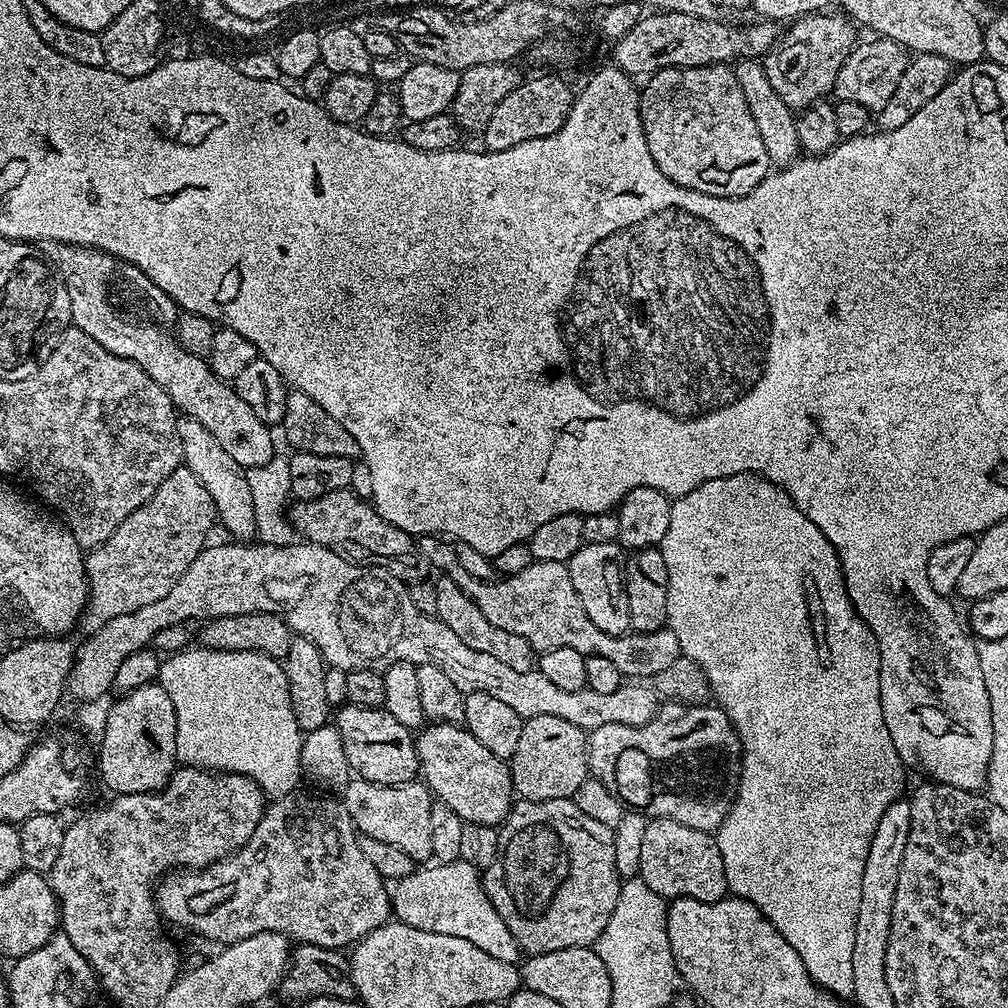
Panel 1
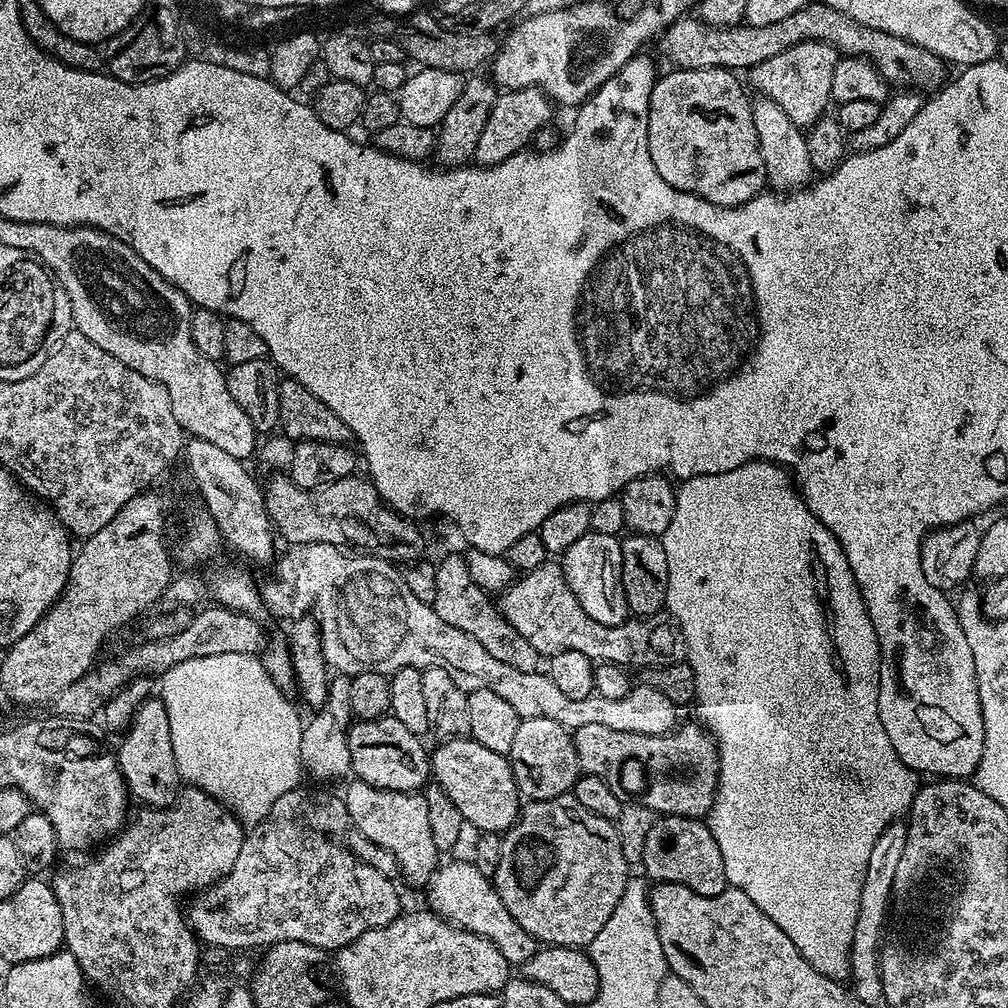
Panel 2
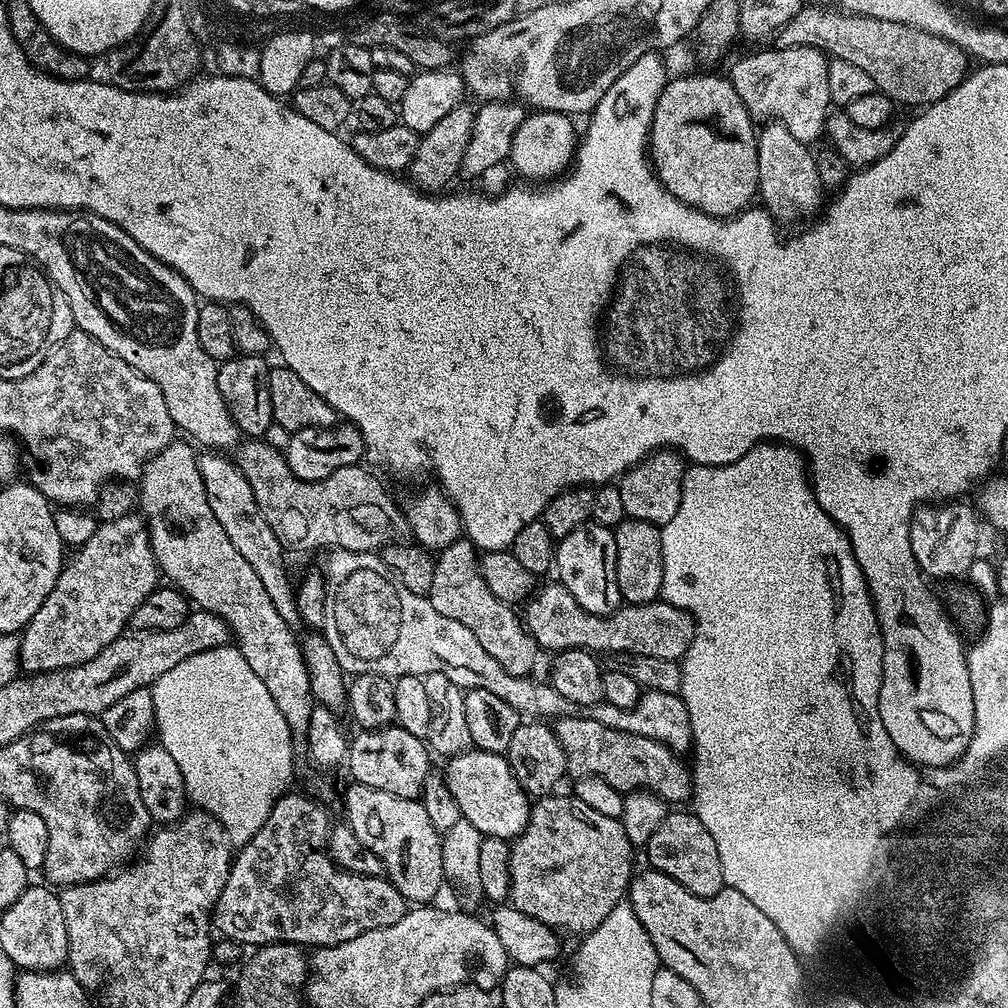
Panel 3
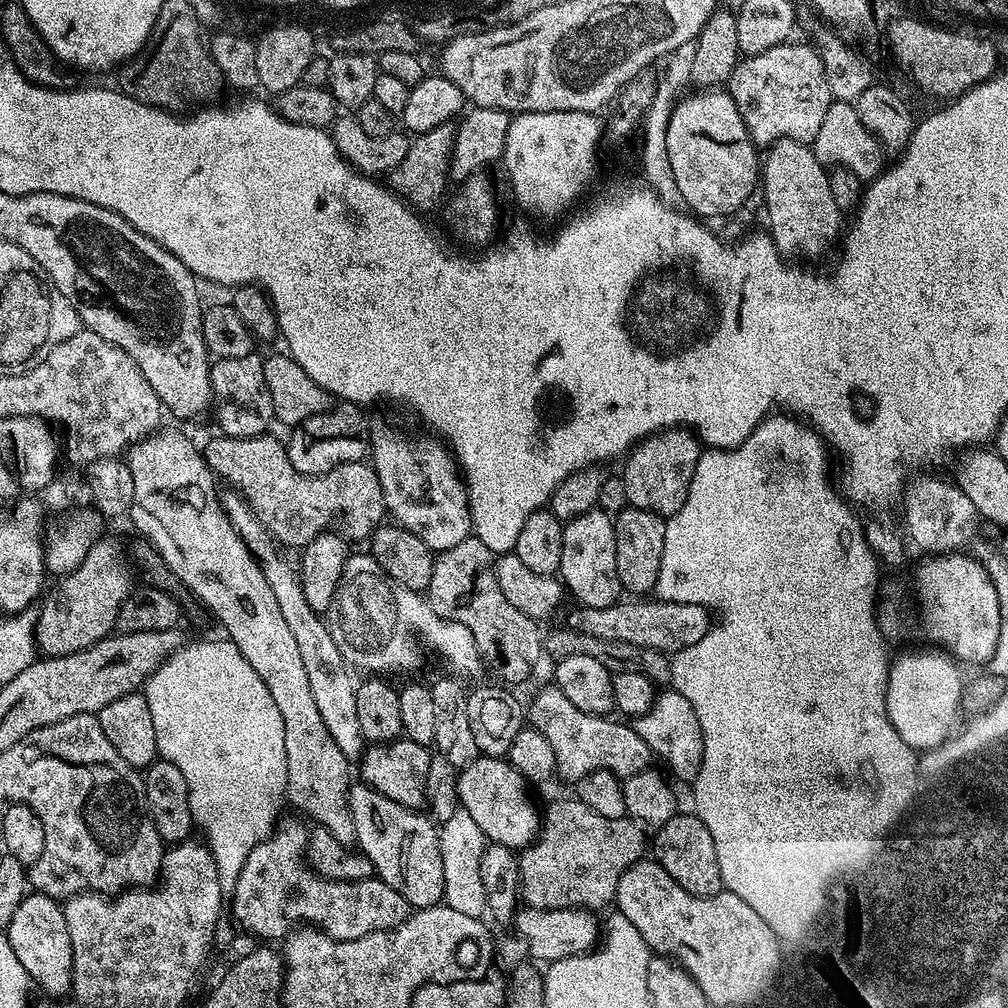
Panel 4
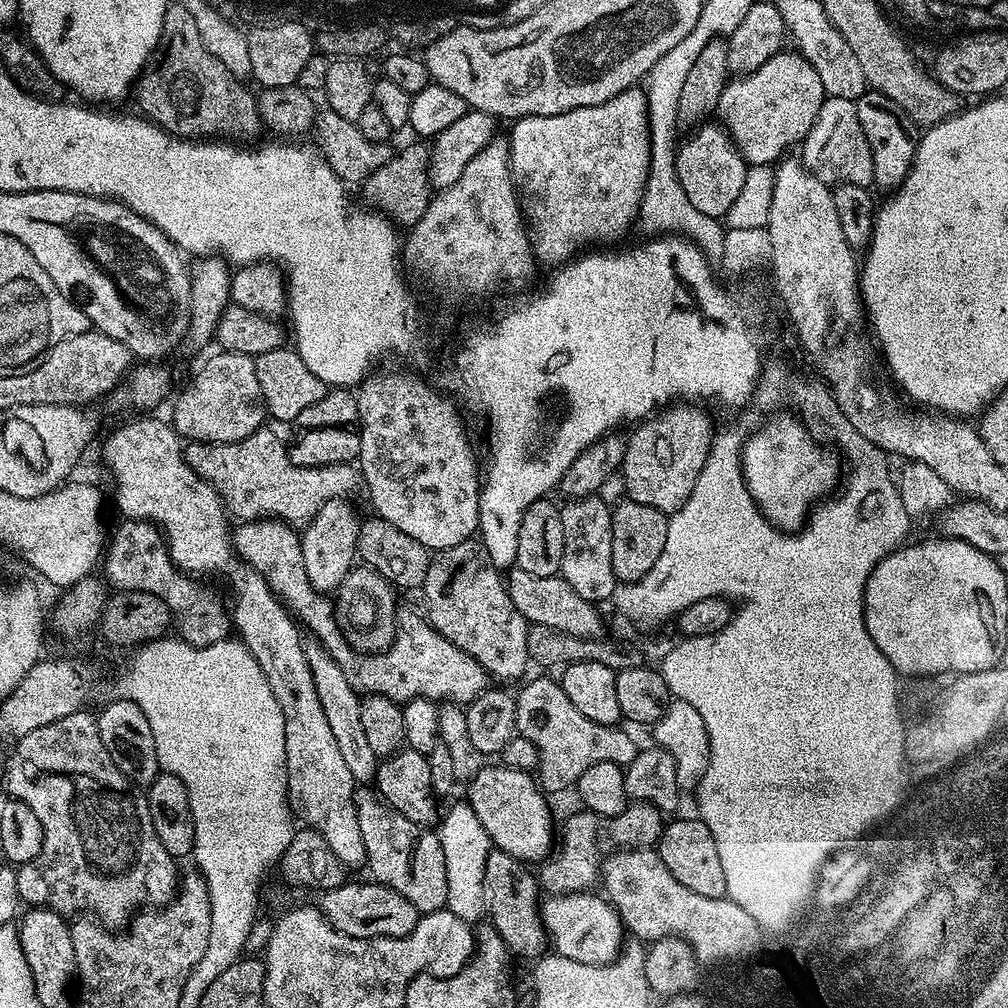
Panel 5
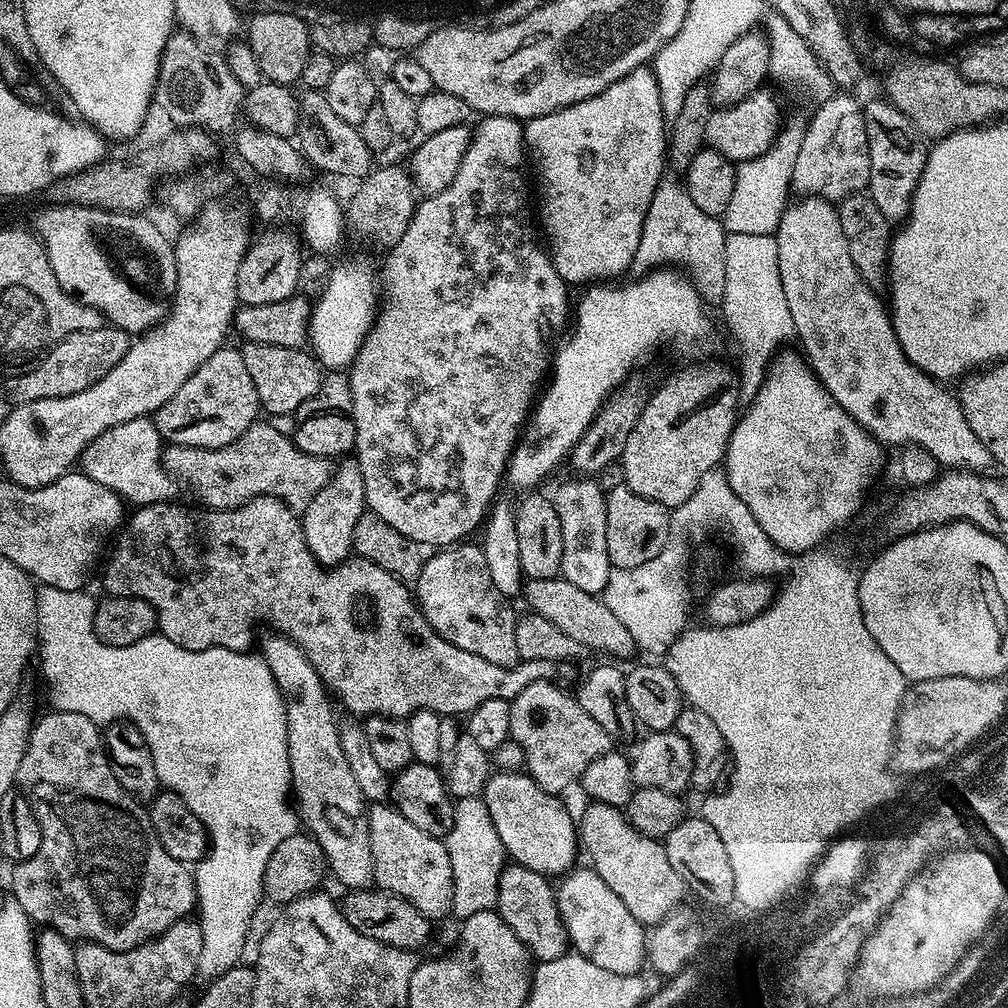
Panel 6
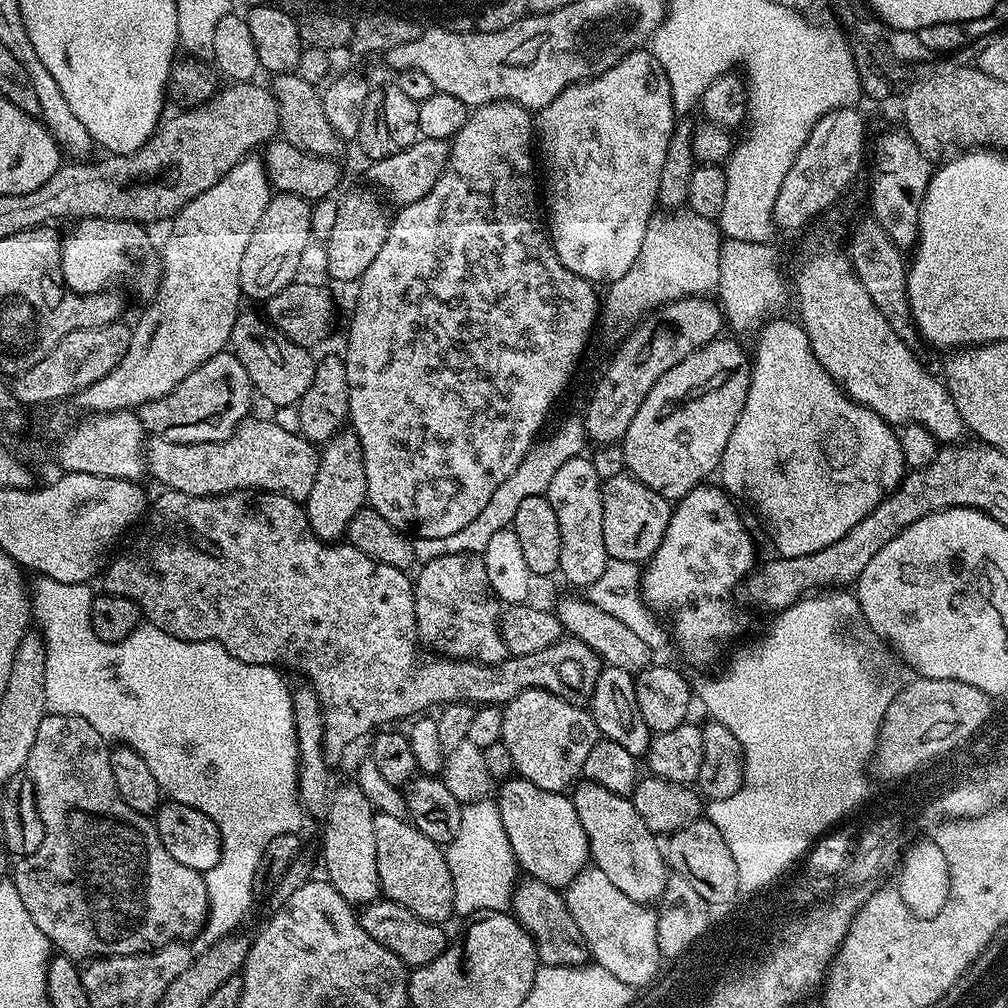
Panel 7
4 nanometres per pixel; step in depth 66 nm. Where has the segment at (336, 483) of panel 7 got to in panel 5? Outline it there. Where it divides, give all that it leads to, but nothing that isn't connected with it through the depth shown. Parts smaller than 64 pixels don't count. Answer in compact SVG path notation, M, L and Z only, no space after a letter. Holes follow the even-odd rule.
M344 498L326 502L322 510L318 510L318 514L314 514L311 522L302 529L300 553L304 559L306 576L310 578L310 586L314 586L316 592L335 593L357 563L356 547L361 517L356 516L348 503Z

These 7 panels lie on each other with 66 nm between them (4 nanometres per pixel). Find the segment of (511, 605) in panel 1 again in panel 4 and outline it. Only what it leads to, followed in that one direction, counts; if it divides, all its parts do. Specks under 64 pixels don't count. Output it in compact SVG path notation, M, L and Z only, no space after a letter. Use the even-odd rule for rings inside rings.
M632 598L629 601L629 604L617 602L605 608L581 607L579 631L610 642L630 642L634 646L675 654L686 646L694 646L694 642L702 642L714 623L708 609L697 604L675 604L659 598Z

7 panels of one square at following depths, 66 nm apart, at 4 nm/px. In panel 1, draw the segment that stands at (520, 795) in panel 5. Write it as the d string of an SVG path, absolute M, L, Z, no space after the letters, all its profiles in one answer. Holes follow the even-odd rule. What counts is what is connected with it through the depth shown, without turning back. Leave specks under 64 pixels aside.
M429 723L415 737L415 742L420 759L419 775L439 803L450 806L454 814L470 824L503 824L514 803L512 773L505 761L490 754L490 750L486 750L486 746L482 746L474 734L459 724Z

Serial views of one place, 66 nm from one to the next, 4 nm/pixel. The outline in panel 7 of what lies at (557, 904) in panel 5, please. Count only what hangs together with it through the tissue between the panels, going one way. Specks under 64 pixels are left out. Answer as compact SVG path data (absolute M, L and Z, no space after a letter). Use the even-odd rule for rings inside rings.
M585 866L563 889L562 895L595 963L614 974L618 982L633 986L648 986L657 979L662 957L656 942L656 912L649 905L626 898L595 866Z

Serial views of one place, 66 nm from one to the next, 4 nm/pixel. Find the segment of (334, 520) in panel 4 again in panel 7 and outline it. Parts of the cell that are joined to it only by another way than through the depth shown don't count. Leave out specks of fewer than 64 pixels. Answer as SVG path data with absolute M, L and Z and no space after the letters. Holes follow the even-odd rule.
M275 419L243 420L232 435L218 442L179 444L166 442L157 436L151 437L144 445L144 466L147 475L153 476L165 489L190 494L191 496L225 496L227 492L281 492L292 500L307 501L310 490L318 478L320 452L317 445L304 439L299 432L289 434L278 426Z

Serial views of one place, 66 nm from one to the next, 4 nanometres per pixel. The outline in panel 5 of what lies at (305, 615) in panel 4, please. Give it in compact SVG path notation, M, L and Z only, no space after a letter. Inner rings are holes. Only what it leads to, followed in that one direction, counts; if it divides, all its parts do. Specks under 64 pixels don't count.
M308 638L304 640L303 652L306 654L306 662L310 665L310 672L314 677L314 686L317 687L318 698L321 699L322 710L329 720L330 730L338 741L338 750L341 757L349 767L350 774L357 785L368 786L376 779L376 765L378 757L366 739L362 727L361 697L353 690L346 680L342 668L338 666L329 651L322 646L320 640Z

